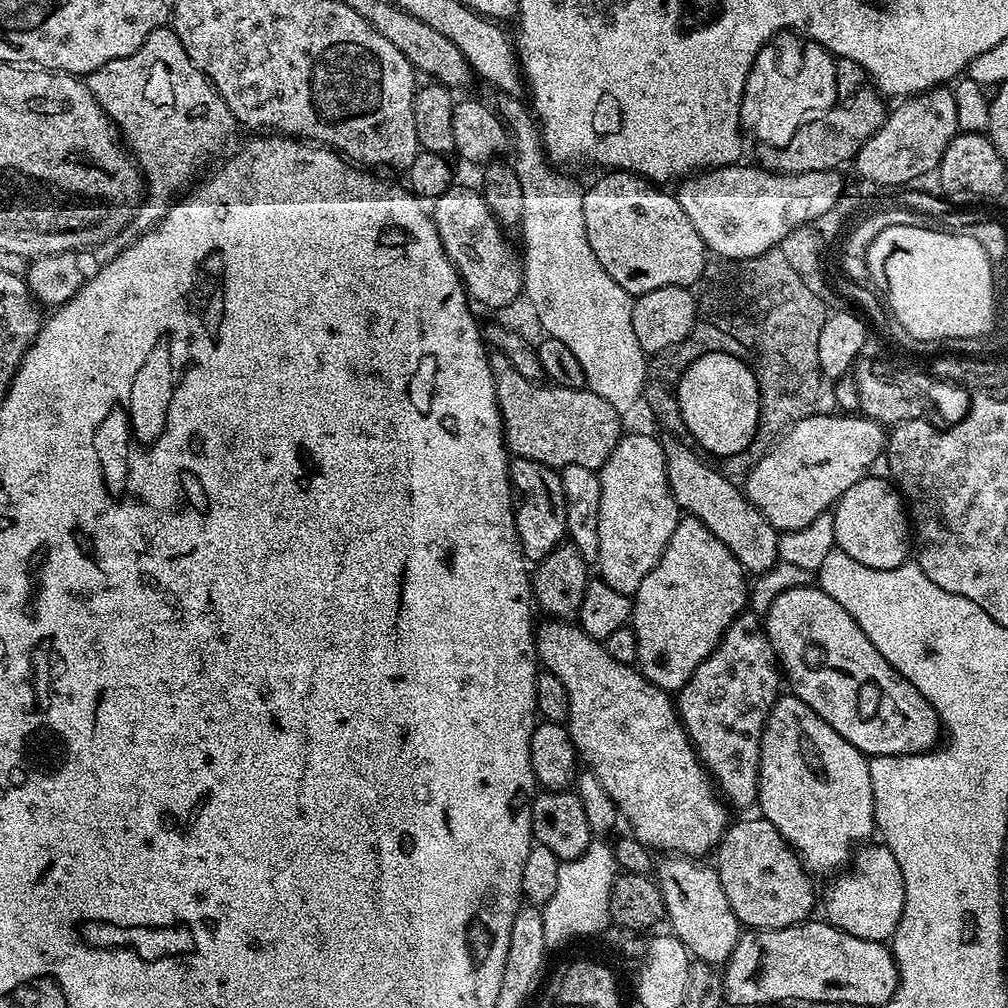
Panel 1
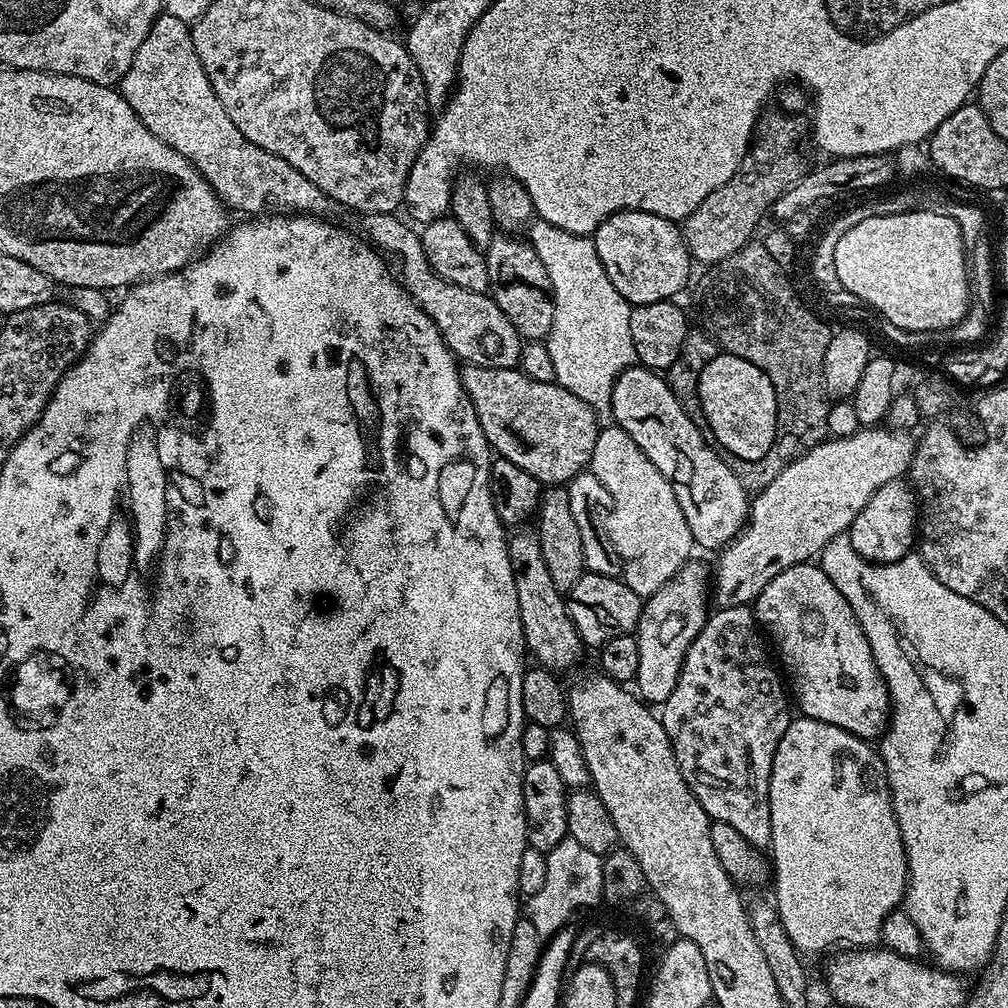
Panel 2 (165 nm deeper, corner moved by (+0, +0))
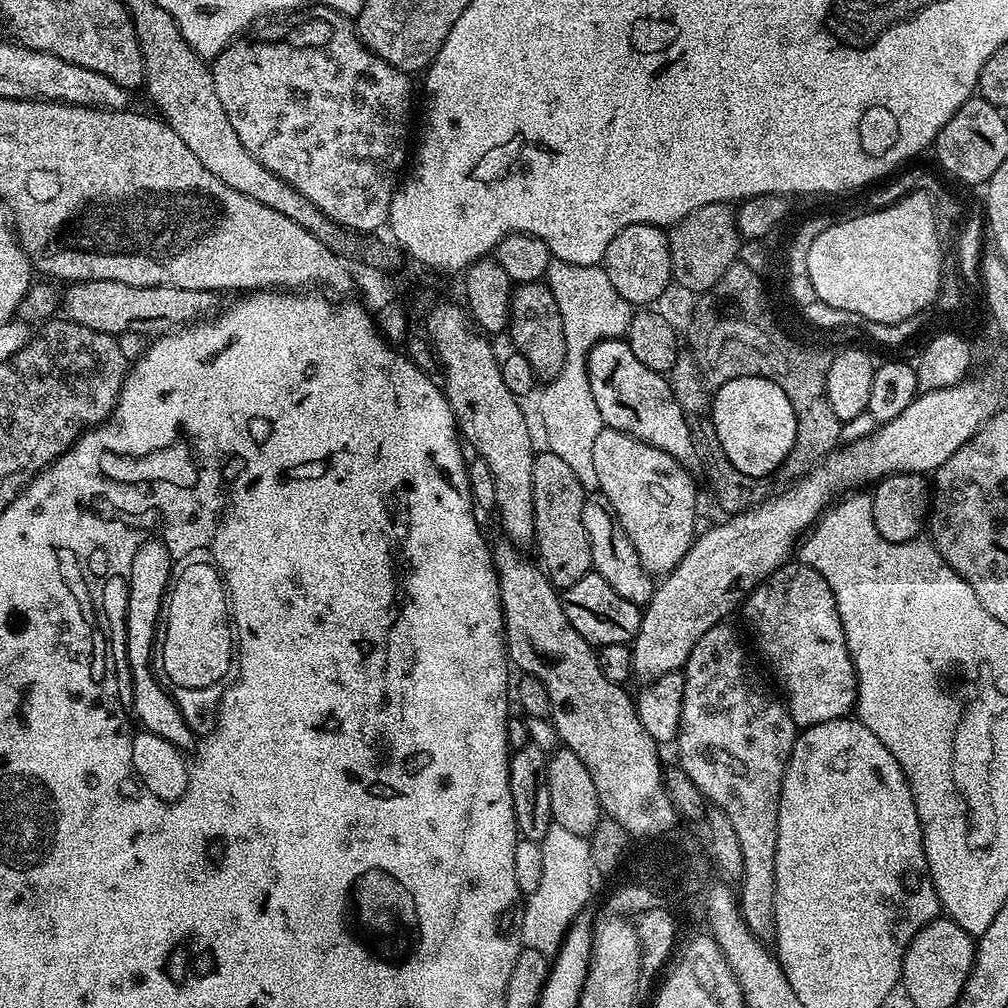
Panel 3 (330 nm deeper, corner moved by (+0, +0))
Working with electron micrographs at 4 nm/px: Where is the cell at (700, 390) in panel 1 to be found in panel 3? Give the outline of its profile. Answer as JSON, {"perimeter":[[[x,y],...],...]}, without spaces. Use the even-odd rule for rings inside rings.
{"perimeter":[[[761,376],[730,378],[730,382],[715,389],[710,400],[710,419],[730,462],[744,468],[744,472],[776,474],[794,446],[798,427],[786,391]]]}

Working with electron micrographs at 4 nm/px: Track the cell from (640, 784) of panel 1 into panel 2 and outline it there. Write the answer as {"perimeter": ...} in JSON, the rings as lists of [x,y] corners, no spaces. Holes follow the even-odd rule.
{"perimeter":[[[528,526],[513,531],[508,537],[508,553],[510,570],[514,570],[514,586],[518,590],[518,610],[527,651],[531,655],[533,652],[543,667],[557,674],[563,673],[563,668],[572,668],[579,662],[586,648],[570,618],[565,597],[550,579],[550,569],[542,558],[539,535],[533,529],[531,532]]]}

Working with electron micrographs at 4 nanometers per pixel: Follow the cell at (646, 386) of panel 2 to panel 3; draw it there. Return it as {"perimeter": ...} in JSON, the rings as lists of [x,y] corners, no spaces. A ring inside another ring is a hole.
{"perimeter":[[[627,339],[603,340],[588,355],[588,381],[605,428],[630,434],[681,462],[693,459],[691,426],[661,373],[638,362]]]}

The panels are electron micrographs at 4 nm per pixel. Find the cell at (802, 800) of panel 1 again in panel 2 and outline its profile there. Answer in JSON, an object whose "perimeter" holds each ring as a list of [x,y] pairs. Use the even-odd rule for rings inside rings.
{"perimeter":[[[800,714],[789,719],[786,734],[782,734],[782,742],[778,742],[778,750],[774,750],[774,762],[770,774],[770,872],[776,876],[776,896],[774,903],[776,913],[780,916],[782,926],[801,957],[820,956],[823,952],[851,950],[854,948],[871,948],[881,943],[880,931],[890,913],[903,905],[904,893],[908,891],[908,859],[902,846],[902,834],[898,830],[896,815],[892,809],[892,791],[884,774],[884,762],[880,753],[869,741],[850,734],[838,726],[830,726],[830,722],[815,720]]]}

